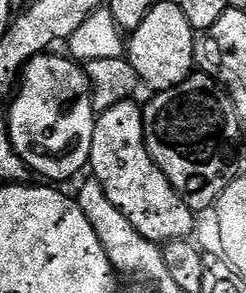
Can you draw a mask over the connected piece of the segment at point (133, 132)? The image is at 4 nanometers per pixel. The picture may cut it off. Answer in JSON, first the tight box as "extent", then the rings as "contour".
{"extent":[89,99,196,246],"contour":[[[128,99],[112,106],[112,110],[97,113],[92,134],[89,171],[94,171],[91,172],[93,179],[98,180],[100,186],[104,188],[108,200],[124,214],[125,218],[128,218],[128,222],[144,238],[150,239],[159,246],[170,240],[187,239],[194,228],[196,213],[186,205],[184,198],[172,186],[172,182],[168,182],[168,178],[164,178],[164,170],[160,170],[160,166],[156,166],[156,162],[152,162],[152,154],[148,154],[148,146],[144,142],[143,105],[134,103],[133,99]]]}

